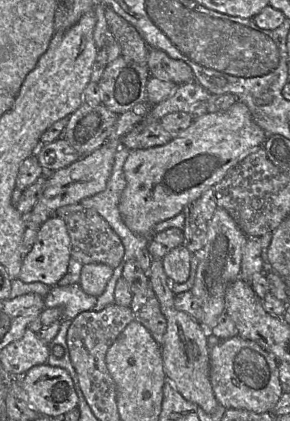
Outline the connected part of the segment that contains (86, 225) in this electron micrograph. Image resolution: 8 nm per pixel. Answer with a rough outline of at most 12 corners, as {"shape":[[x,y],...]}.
{"shape":[[60,207],[71,257],[120,265],[123,243],[96,210]]}

